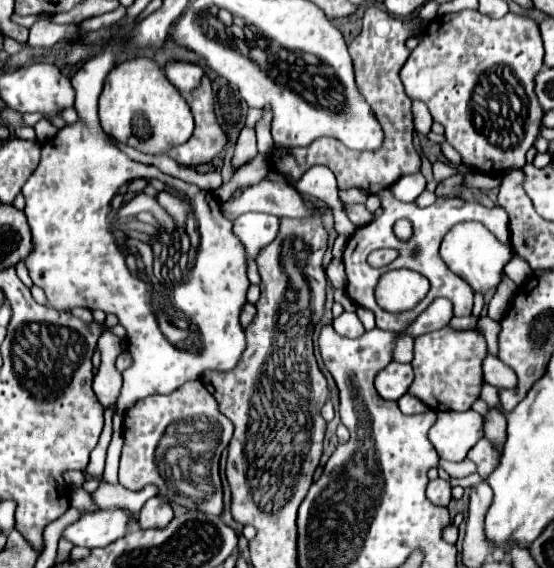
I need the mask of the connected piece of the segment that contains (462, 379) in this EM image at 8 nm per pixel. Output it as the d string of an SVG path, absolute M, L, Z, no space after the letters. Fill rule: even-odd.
M442 328L414 340L414 382L408 394L422 400L430 410L468 410L480 396L482 360L486 356L486 344L478 330L456 332Z

